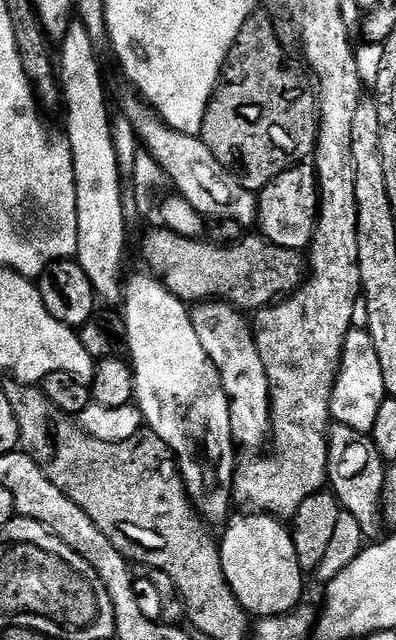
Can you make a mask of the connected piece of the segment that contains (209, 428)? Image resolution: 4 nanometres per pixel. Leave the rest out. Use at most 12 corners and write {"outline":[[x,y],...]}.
{"outline":[[140,270],[121,312],[144,425],[208,525],[237,445],[188,305]]}

